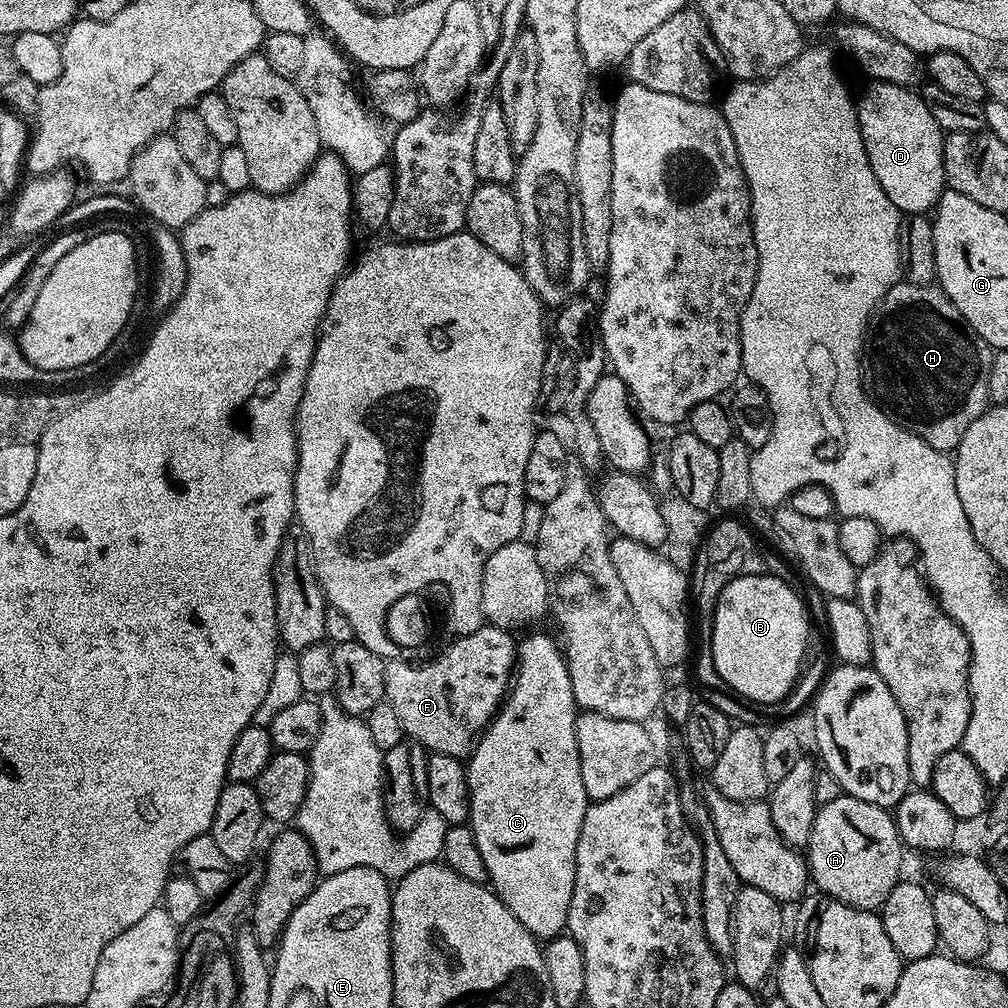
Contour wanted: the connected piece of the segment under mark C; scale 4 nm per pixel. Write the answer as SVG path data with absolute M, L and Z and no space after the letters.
M536 632L516 649L514 677L496 714L480 733L466 760L470 810L467 823L474 834L478 854L486 862L493 892L526 926L537 941L547 942L568 927L570 898L574 894L576 851L582 818L586 818L589 798L582 786L582 766L578 754L576 717L578 709L568 673L568 662L555 639Z

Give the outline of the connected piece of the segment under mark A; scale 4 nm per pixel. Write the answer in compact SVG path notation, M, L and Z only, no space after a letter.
M847 794L817 807L806 845L806 859L811 883L817 884L827 899L855 908L879 910L886 898L890 898L890 890L902 879L900 863L904 855L906 849L889 809Z

